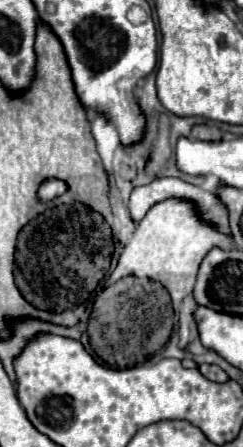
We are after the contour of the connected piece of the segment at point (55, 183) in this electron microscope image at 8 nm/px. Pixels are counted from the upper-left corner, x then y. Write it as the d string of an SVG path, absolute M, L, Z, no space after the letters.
M47 178L41 182L39 190L37 190L37 198L41 202L49 202L53 200L55 196L61 196L63 192L67 190L67 184L63 180L57 180L57 178Z

